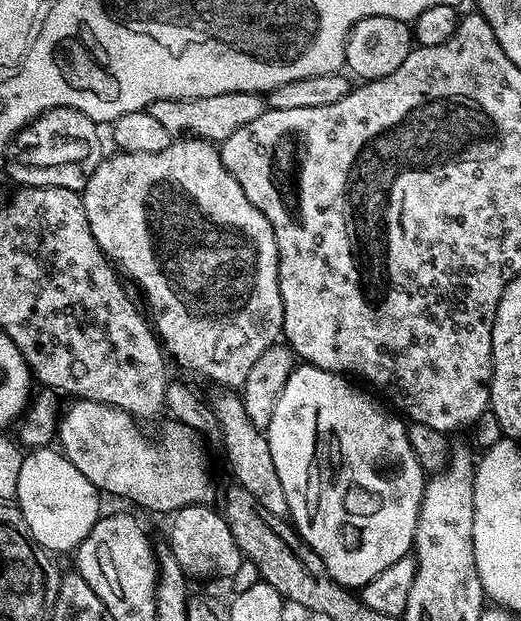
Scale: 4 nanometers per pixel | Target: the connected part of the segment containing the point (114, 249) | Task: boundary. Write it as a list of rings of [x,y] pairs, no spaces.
[[[175,138],[165,150],[156,152],[121,152],[116,151],[115,156],[108,155],[99,163],[97,170],[89,178],[89,182],[82,190],[83,205],[85,206],[85,218],[89,218],[89,230],[93,230],[93,238],[97,246],[112,265],[128,281],[132,280],[143,291],[147,304],[151,307],[149,320],[157,333],[166,355],[172,361],[175,360],[187,372],[196,372],[215,384],[223,384],[228,389],[238,389],[249,374],[249,369],[265,350],[269,350],[271,344],[280,339],[283,330],[283,306],[281,304],[281,290],[279,289],[279,255],[277,254],[277,242],[273,234],[273,226],[269,226],[269,218],[245,198],[245,190],[233,178],[233,174],[219,157],[219,149],[212,141],[196,140],[194,138]]]

